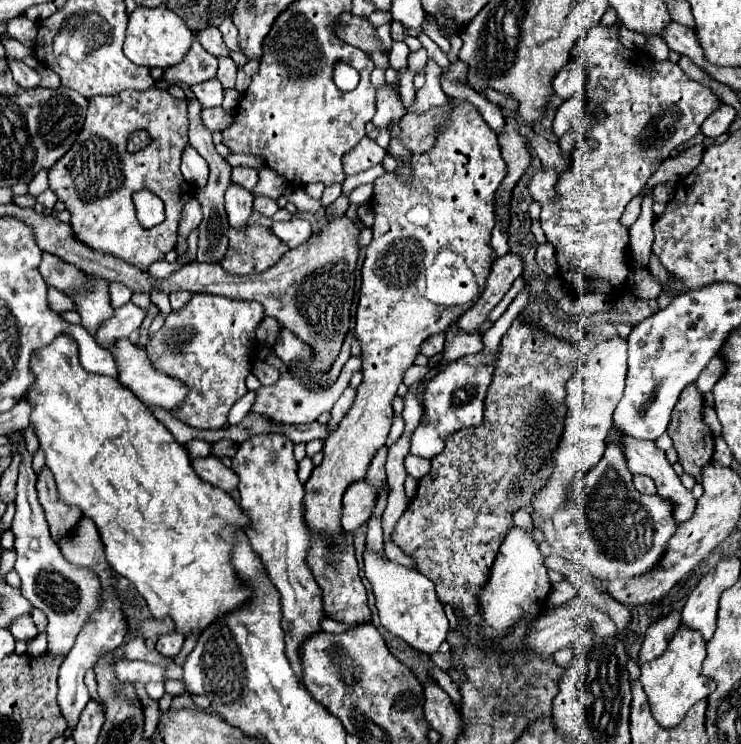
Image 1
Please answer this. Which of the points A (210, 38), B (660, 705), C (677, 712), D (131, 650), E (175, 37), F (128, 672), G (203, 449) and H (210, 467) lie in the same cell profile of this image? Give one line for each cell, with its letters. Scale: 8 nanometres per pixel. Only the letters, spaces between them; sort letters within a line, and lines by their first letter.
A
B C
D
E
F
G
H

